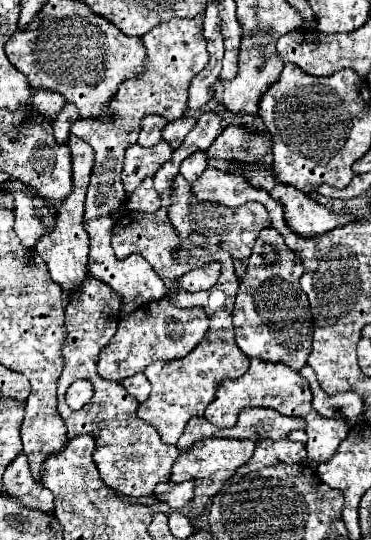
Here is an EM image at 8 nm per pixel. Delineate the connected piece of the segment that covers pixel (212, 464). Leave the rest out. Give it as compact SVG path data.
M207 438L207 440L197 440L187 452L179 454L179 458L175 460L173 464L173 470L171 470L171 482L185 482L185 480L193 480L195 482L195 494L189 502L189 518L191 522L195 522L205 506L209 504L211 496L219 494L221 486L235 474L235 470L239 466L243 466L245 462L249 462L249 458L253 456L253 450L255 450L255 442L249 442L249 440L225 440L225 438Z

